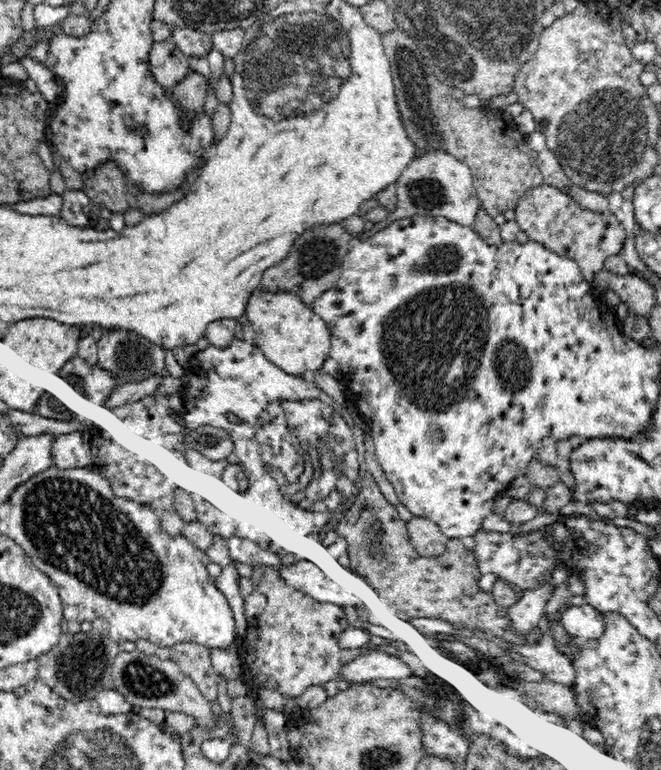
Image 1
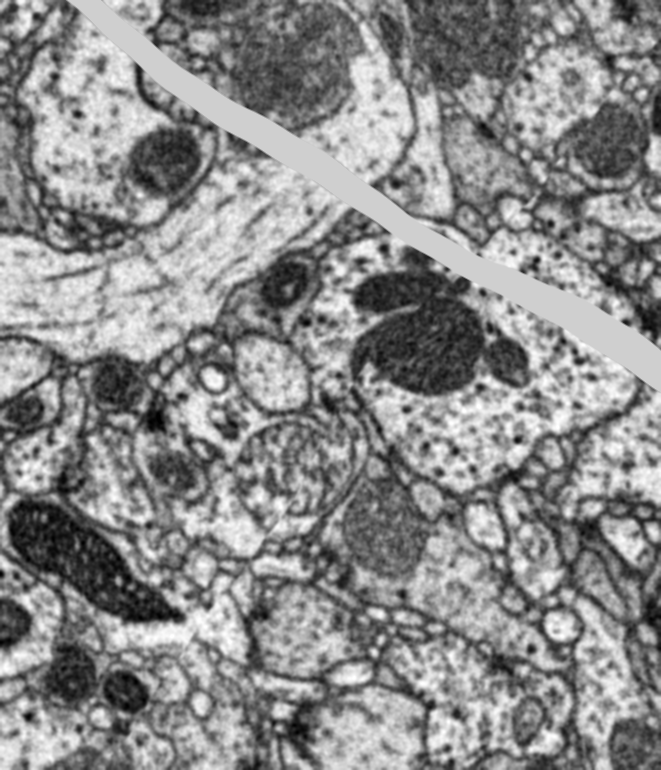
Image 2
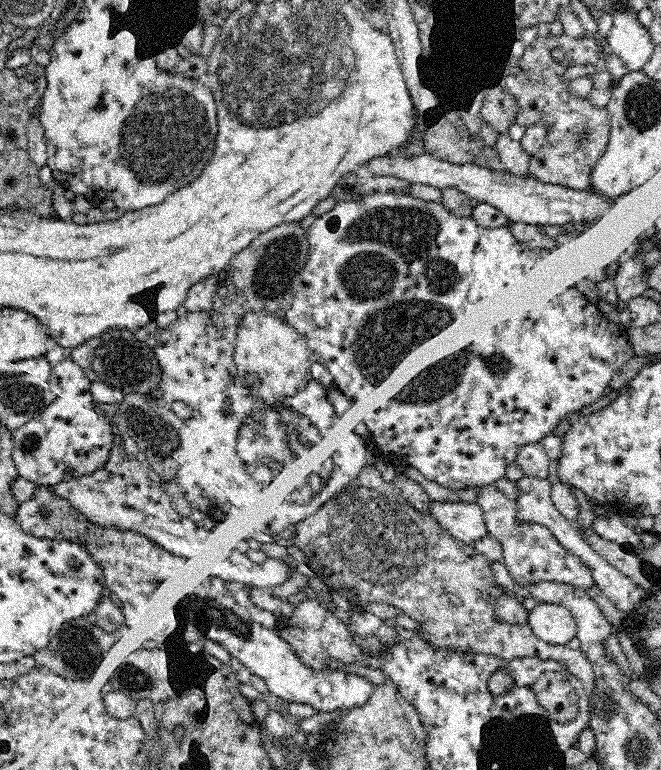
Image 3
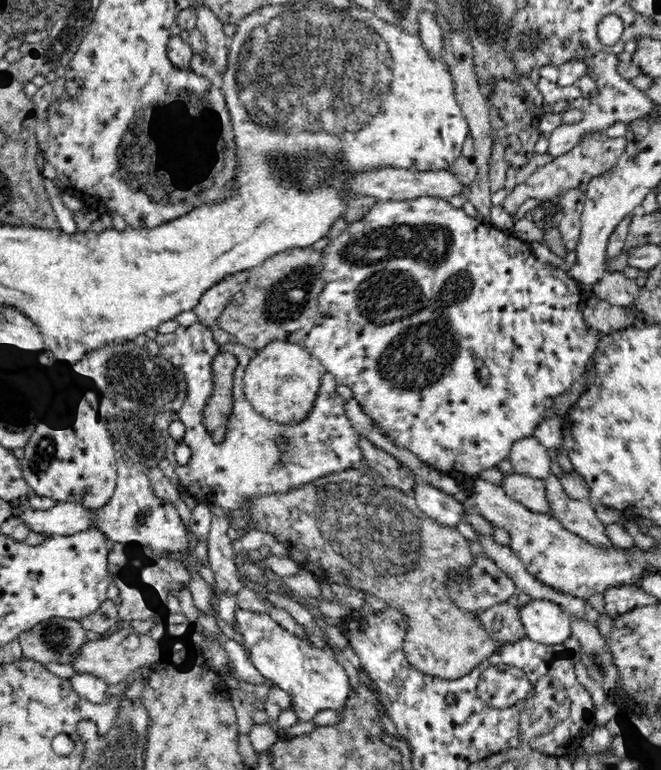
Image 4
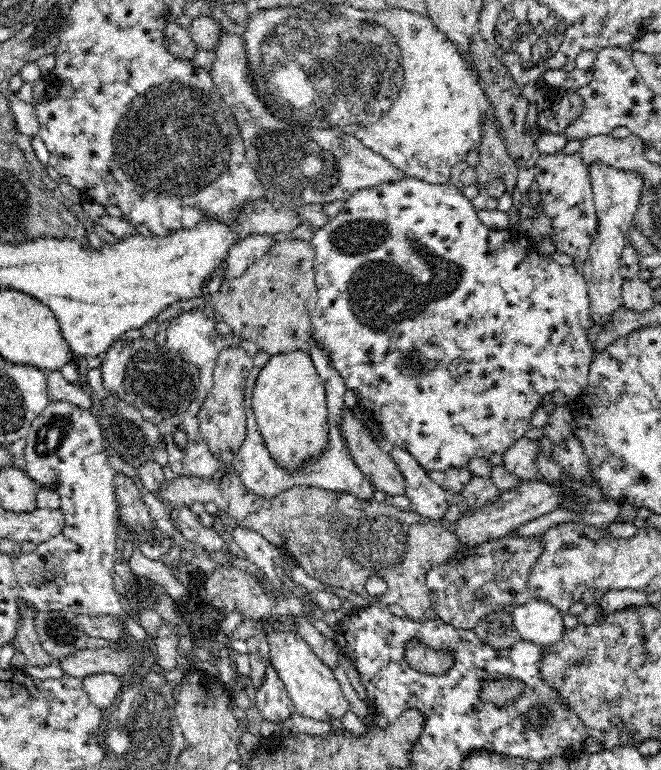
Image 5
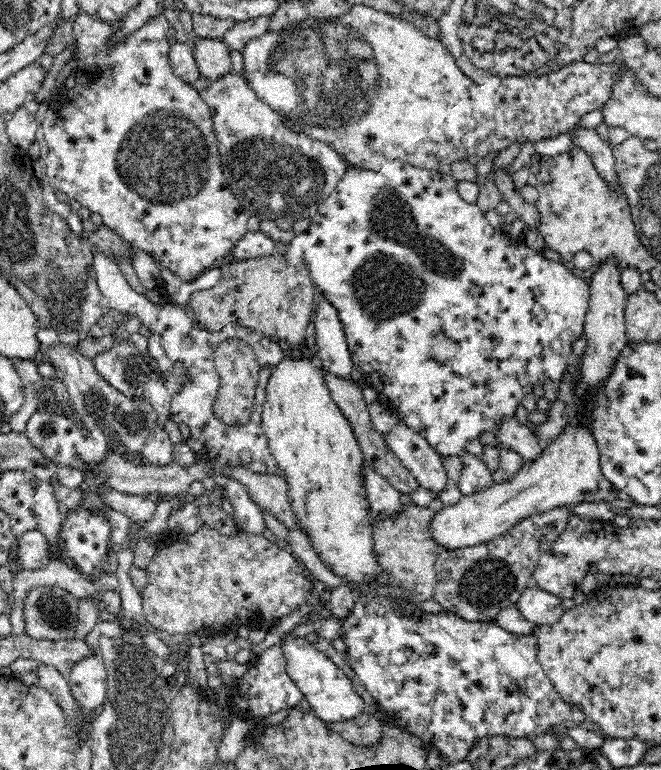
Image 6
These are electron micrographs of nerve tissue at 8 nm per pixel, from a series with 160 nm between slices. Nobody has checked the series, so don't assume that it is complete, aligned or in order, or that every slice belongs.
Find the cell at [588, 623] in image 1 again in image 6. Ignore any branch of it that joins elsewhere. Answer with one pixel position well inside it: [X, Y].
[542, 607]

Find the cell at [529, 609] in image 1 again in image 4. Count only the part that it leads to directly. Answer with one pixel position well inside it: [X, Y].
[559, 558]

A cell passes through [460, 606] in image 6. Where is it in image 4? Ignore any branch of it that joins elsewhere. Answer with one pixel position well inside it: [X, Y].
[489, 585]

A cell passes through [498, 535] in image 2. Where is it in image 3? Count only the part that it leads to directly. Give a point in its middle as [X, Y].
[466, 521]

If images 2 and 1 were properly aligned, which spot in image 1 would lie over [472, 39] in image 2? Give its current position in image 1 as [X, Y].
[487, 34]

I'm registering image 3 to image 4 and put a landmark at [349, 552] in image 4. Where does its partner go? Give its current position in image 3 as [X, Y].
[358, 563]

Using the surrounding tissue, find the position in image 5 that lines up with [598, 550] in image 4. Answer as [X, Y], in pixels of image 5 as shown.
[601, 549]

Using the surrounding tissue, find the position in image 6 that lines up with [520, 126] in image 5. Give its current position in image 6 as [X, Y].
[517, 118]

